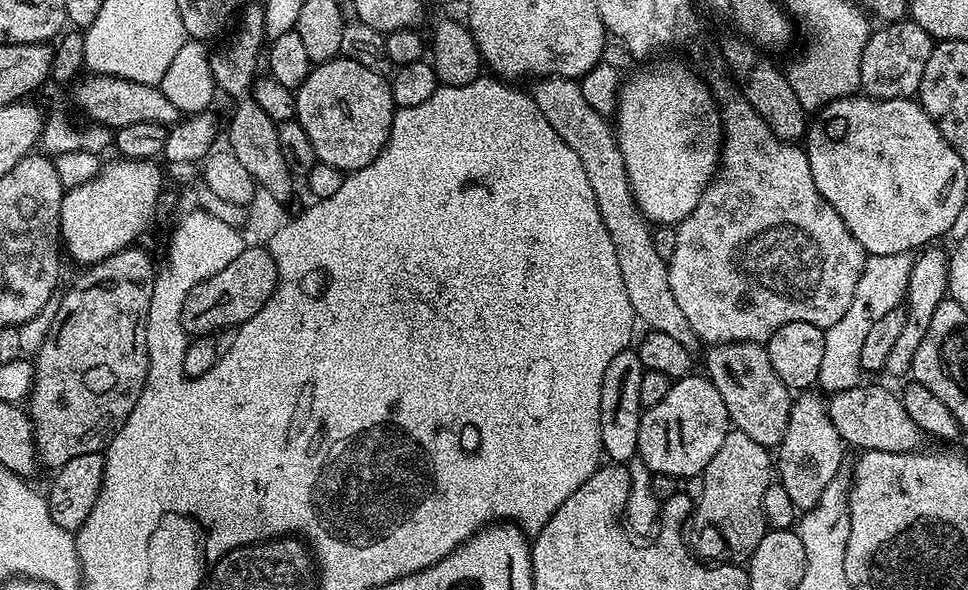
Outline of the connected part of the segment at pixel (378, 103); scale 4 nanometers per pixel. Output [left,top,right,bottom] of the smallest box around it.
[294,58,392,173]

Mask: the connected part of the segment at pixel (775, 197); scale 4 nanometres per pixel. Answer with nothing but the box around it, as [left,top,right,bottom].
[667,102,866,345]

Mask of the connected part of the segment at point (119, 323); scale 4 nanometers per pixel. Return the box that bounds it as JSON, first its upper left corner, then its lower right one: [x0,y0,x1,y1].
[26,246,158,470]

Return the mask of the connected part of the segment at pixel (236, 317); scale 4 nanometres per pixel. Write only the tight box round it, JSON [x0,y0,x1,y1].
[181,247,278,338]

